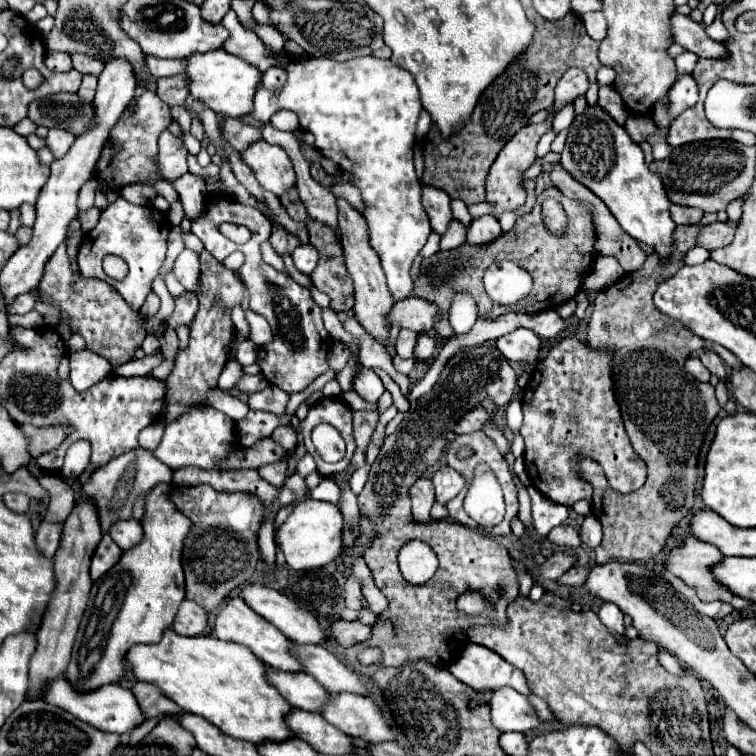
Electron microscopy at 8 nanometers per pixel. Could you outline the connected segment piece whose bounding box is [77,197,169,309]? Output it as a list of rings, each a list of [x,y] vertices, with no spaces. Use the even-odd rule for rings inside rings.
[[[117,199],[113,203],[107,205],[105,211],[101,211],[99,223],[93,231],[89,231],[79,247],[79,255],[77,255],[77,263],[79,269],[85,277],[97,277],[107,281],[111,287],[115,287],[121,297],[133,307],[139,309],[147,297],[147,293],[151,291],[151,281],[155,279],[155,275],[161,269],[161,263],[165,259],[165,251],[167,251],[167,217],[161,215],[153,205],[133,205],[127,199]],[[105,255],[121,255],[121,259],[125,259],[129,263],[129,275],[123,281],[115,281],[109,279],[105,275],[102,268],[102,261]]]

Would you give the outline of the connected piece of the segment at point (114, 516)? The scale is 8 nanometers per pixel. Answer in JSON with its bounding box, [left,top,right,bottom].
[79,447,171,533]

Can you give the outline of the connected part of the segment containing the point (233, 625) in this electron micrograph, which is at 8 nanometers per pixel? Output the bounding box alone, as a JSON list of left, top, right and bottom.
[215,595,301,671]

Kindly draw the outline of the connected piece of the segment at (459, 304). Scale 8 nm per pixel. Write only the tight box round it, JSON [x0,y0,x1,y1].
[449,295,477,333]

